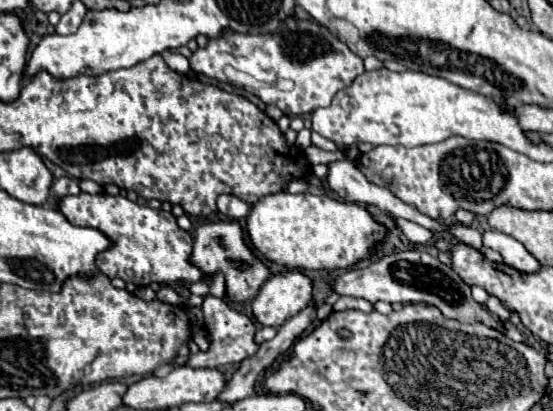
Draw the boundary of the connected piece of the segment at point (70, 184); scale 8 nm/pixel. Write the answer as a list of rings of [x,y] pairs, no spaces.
[[[60,178],[60,180],[56,180],[54,186],[52,186],[52,202],[50,202],[50,206],[52,206],[54,210],[58,210],[58,204],[60,204],[62,198],[66,198],[66,196],[76,196],[76,194],[80,194],[78,182],[76,182],[74,178]]]

